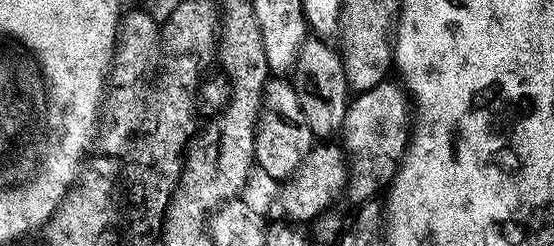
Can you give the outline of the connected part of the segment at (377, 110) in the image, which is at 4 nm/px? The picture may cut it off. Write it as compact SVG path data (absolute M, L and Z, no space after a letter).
M388 79L368 93L360 93L350 102L341 132L341 145L351 158L349 197L358 203L371 203L379 193L379 181L387 177L387 169L403 164L413 136L413 102L402 84Z

